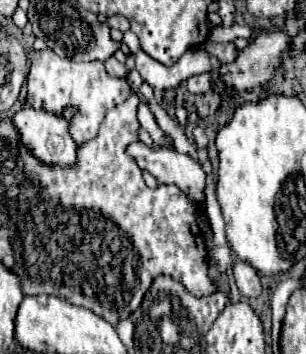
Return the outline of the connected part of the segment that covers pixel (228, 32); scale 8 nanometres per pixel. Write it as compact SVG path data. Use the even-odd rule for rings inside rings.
M230 25L230 27L214 27L210 33L210 41L218 41L218 43L226 43L226 41L234 41L236 37L252 37L252 27L248 31L248 27L240 27L240 25Z

